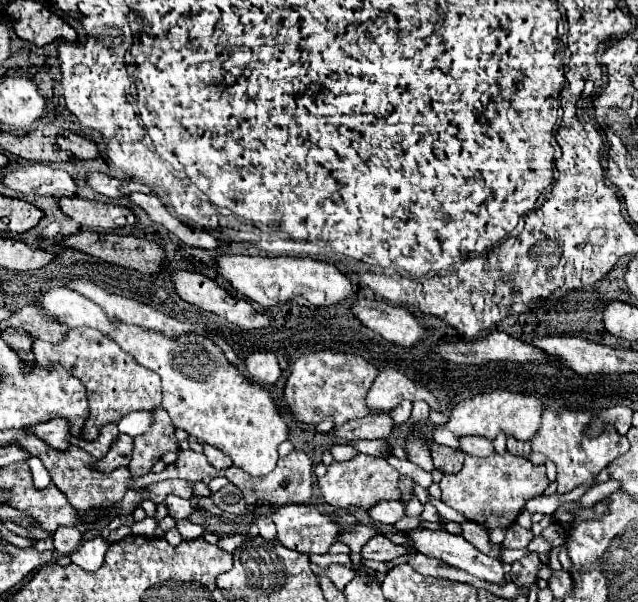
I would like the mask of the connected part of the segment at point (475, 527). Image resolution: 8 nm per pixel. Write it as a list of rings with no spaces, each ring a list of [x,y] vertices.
[[[464,521],[461,528],[462,535],[468,542],[476,546],[482,553],[498,558],[502,546],[495,545],[490,541],[489,534],[484,526],[472,521]]]

